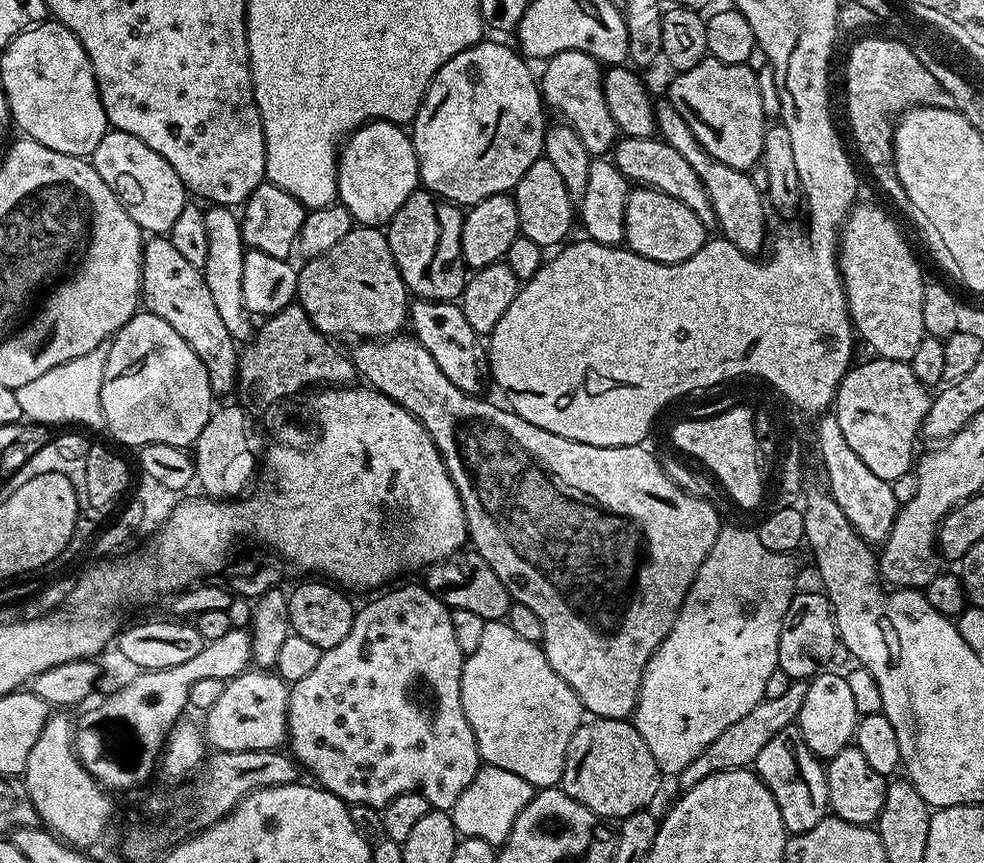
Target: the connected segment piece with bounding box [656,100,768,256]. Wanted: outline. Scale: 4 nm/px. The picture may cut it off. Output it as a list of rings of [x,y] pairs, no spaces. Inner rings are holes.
[[[667,100],[656,104],[657,133],[661,139],[677,150],[686,162],[690,163],[694,172],[698,174],[714,206],[717,227],[721,237],[731,242],[734,247],[748,255],[759,255],[763,246],[766,246],[766,210],[768,211],[761,187],[760,190],[750,178],[748,172],[734,170],[725,163],[718,162],[712,155],[704,150],[694,134],[691,133],[686,120],[678,114],[672,104]],[[766,238],[766,240],[765,240]],[[765,240],[765,244],[764,244]]]

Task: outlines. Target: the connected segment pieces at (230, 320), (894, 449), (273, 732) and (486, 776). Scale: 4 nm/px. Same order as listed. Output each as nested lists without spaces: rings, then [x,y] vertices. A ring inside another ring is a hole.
[[[208,206],[204,208],[206,222],[206,262],[202,269],[206,278],[206,286],[218,309],[218,315],[226,330],[238,342],[247,342],[254,335],[253,317],[244,309],[242,302],[242,258],[246,245],[240,229],[240,216],[228,206]],[[253,323],[253,324],[252,324]]]
[[[871,358],[865,364],[857,363],[849,367],[848,373],[836,388],[834,401],[834,423],[842,430],[842,437],[849,443],[850,449],[858,454],[862,460],[878,476],[886,481],[893,482],[902,475],[911,473],[914,468],[914,455],[912,456],[912,443],[916,435],[921,435],[924,419],[928,413],[930,403],[929,389],[918,378],[914,378],[911,363],[902,360],[886,360]]]
[[[245,670],[225,683],[218,702],[203,713],[205,745],[218,752],[279,749],[288,738],[290,685],[272,670]]]
[[[484,764],[474,774],[474,782],[458,794],[458,802],[454,802],[450,815],[461,837],[482,838],[493,846],[499,846],[506,842],[514,826],[514,818],[526,810],[533,795],[532,784],[526,782],[526,778],[518,778],[518,774],[510,774],[510,770]]]

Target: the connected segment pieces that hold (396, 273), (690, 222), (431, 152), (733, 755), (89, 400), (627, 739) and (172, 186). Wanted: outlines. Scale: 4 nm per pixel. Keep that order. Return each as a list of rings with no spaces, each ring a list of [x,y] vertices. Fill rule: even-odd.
[[[353,227],[336,246],[326,250],[318,258],[307,261],[296,277],[298,302],[306,310],[310,322],[329,338],[356,336],[352,338],[387,338],[397,335],[405,327],[410,316],[410,293],[402,282],[402,274],[390,254],[388,237],[380,228]]]
[[[636,186],[629,191],[624,215],[624,244],[628,251],[659,264],[677,264],[698,254],[705,242],[706,229],[698,222],[698,214],[678,202],[678,198],[647,186]]]
[[[481,39],[479,44],[462,50],[462,54],[454,54],[454,58],[450,58],[450,62],[446,62],[446,66],[442,66],[442,70],[438,70],[438,74],[430,82],[428,93],[424,95],[424,101],[420,104],[420,108],[410,125],[412,145],[418,158],[421,185],[440,199],[448,200],[457,206],[471,206],[482,202],[482,198],[490,198],[494,194],[511,193],[522,178],[522,174],[526,174],[526,170],[530,170],[530,166],[534,166],[534,162],[541,159],[544,150],[544,130],[546,127],[544,112],[546,113],[546,105],[540,95],[537,77],[535,75],[532,77],[532,72],[528,69],[529,61],[515,47],[512,47],[513,49],[507,48],[506,45],[499,44],[496,40],[488,39]]]
[[[794,680],[781,696],[762,701],[754,706],[754,710],[750,710],[750,714],[745,714],[738,722],[734,722],[734,726],[726,726],[726,730],[722,730],[722,734],[718,734],[718,738],[714,738],[714,742],[710,742],[710,746],[706,746],[706,750],[702,750],[702,754],[698,754],[698,758],[694,758],[694,762],[690,762],[690,766],[680,772],[678,783],[681,784],[681,789],[693,788],[698,782],[702,782],[702,778],[710,778],[719,772],[755,765],[766,742],[770,742],[770,738],[774,738],[778,730],[786,730],[797,723],[807,689],[805,681]]]
[[[110,343],[99,344],[94,346],[94,350],[90,350],[90,354],[82,354],[82,358],[62,362],[62,366],[54,366],[54,370],[46,370],[42,378],[34,378],[34,382],[26,382],[26,386],[15,389],[21,417],[27,418],[33,425],[34,423],[68,424],[64,426],[85,424],[88,428],[103,429],[104,411],[100,395],[109,354]]]
[[[592,718],[581,723],[580,729],[570,738],[570,746],[564,759],[563,790],[570,798],[574,798],[605,821],[619,822],[625,816],[645,811],[649,807],[648,803],[660,792],[660,780],[662,781],[660,767],[654,762],[654,754],[650,754],[646,742],[642,742],[642,734],[638,734],[635,723]]]
[[[110,130],[92,151],[90,162],[94,170],[98,170],[98,178],[114,190],[126,214],[134,218],[140,229],[148,234],[167,234],[172,229],[184,209],[186,189],[182,178],[174,174],[174,166],[170,166],[162,154],[150,150],[150,146],[134,138],[134,134]]]

